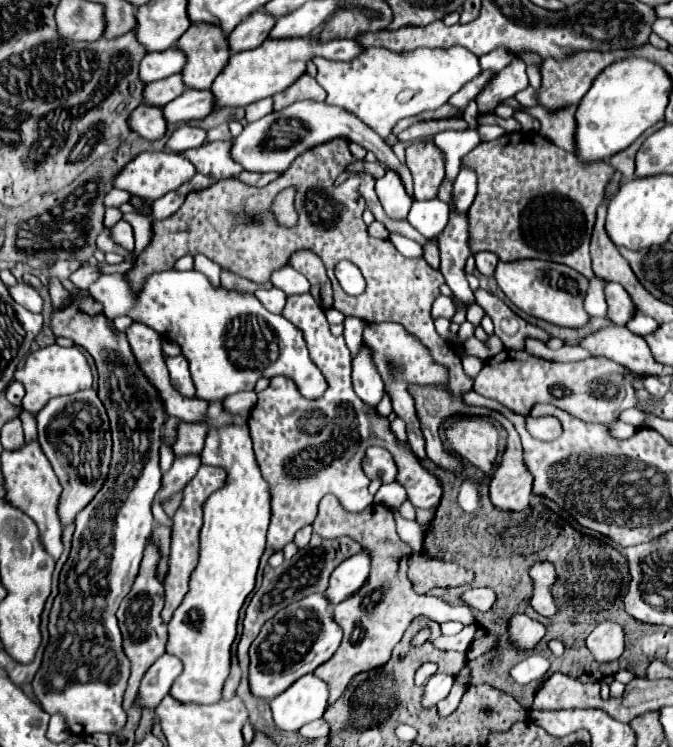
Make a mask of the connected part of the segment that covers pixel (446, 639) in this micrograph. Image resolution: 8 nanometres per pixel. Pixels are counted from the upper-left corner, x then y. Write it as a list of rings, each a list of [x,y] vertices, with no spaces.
[[[466,626],[456,636],[440,636],[440,638],[436,638],[434,644],[446,644],[448,650],[456,650],[456,652],[468,654],[470,648],[472,648],[472,642],[474,642],[474,634],[476,634],[476,628],[474,626]]]

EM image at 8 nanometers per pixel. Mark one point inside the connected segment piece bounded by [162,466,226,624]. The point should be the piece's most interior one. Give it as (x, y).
(186, 537)

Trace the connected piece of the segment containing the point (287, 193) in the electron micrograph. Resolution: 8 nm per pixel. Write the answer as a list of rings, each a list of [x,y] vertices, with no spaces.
[[[286,188],[284,192],[280,192],[274,200],[272,210],[276,212],[276,218],[280,220],[280,224],[292,226],[296,224],[296,210],[294,210],[294,188]]]

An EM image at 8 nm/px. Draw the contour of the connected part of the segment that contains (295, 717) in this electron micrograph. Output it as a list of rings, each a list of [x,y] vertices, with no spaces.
[[[314,674],[296,680],[288,690],[270,700],[274,722],[280,730],[300,730],[300,726],[322,718],[328,704],[328,684]]]

